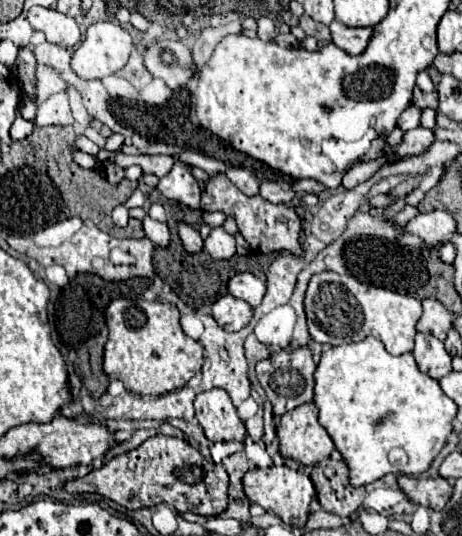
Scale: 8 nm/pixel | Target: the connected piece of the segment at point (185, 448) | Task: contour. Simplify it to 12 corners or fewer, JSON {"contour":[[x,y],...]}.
{"contour":[[159,434],[67,482],[127,510],[227,510],[229,474]]}

